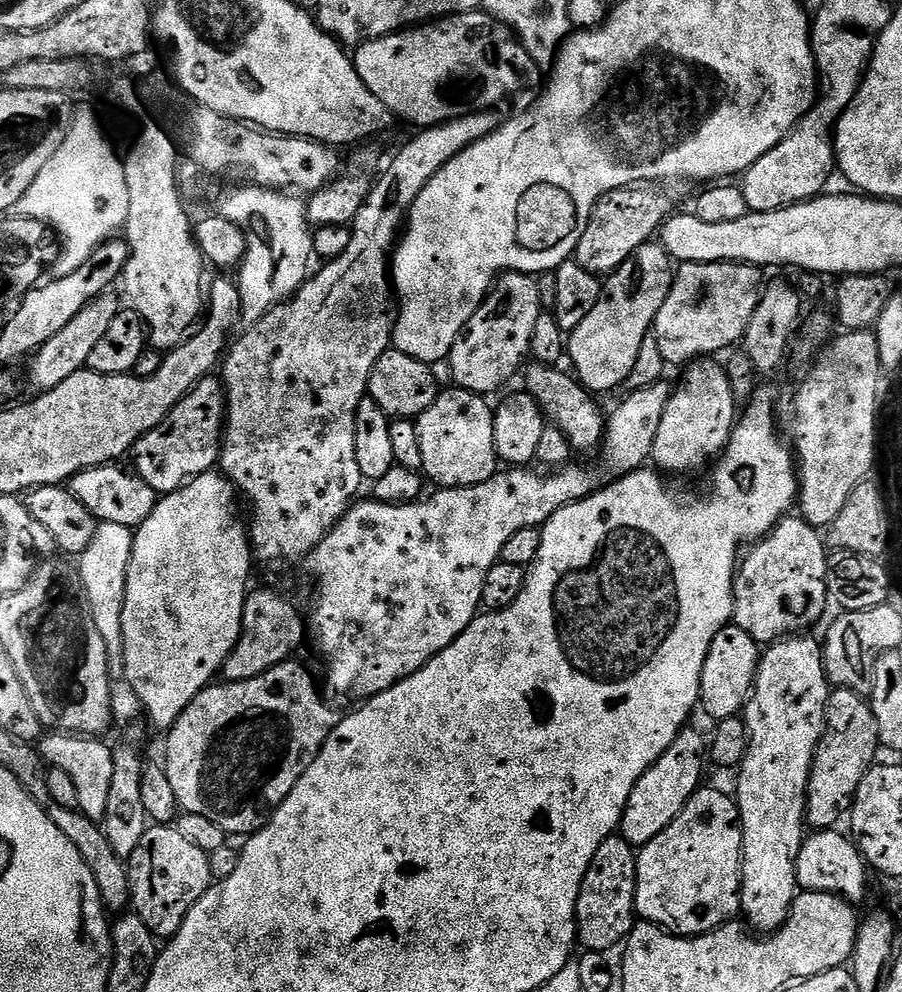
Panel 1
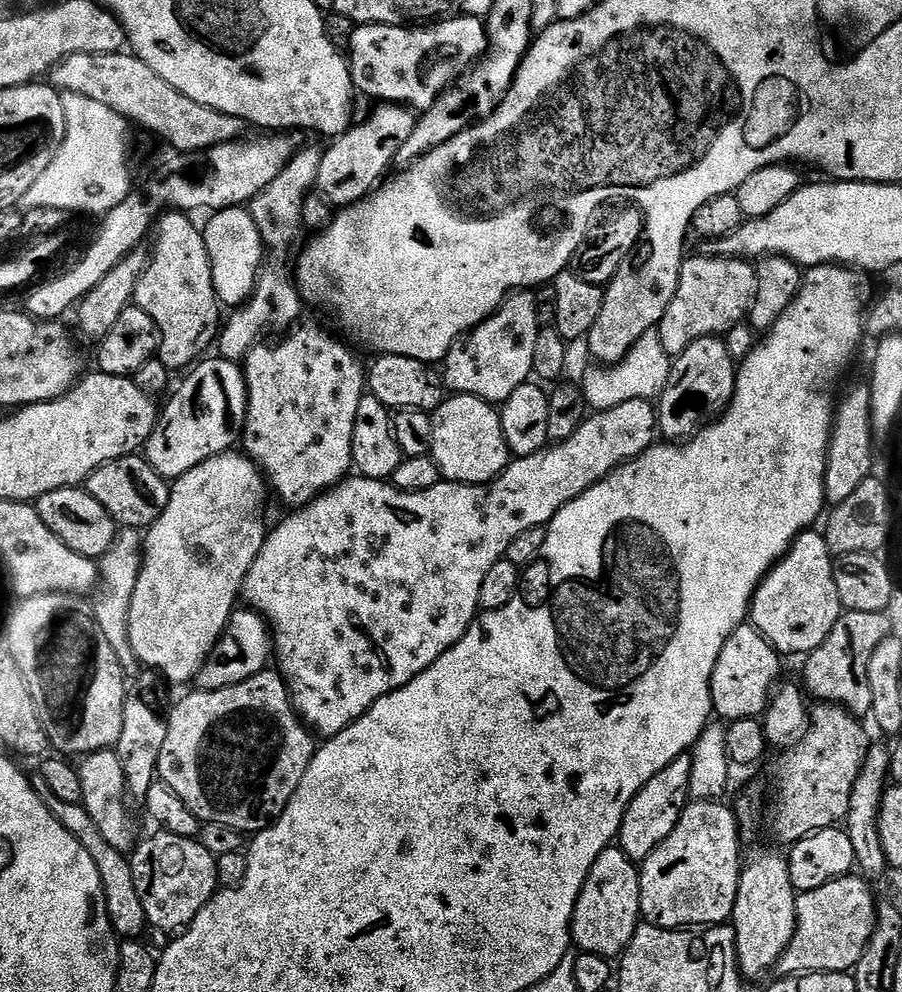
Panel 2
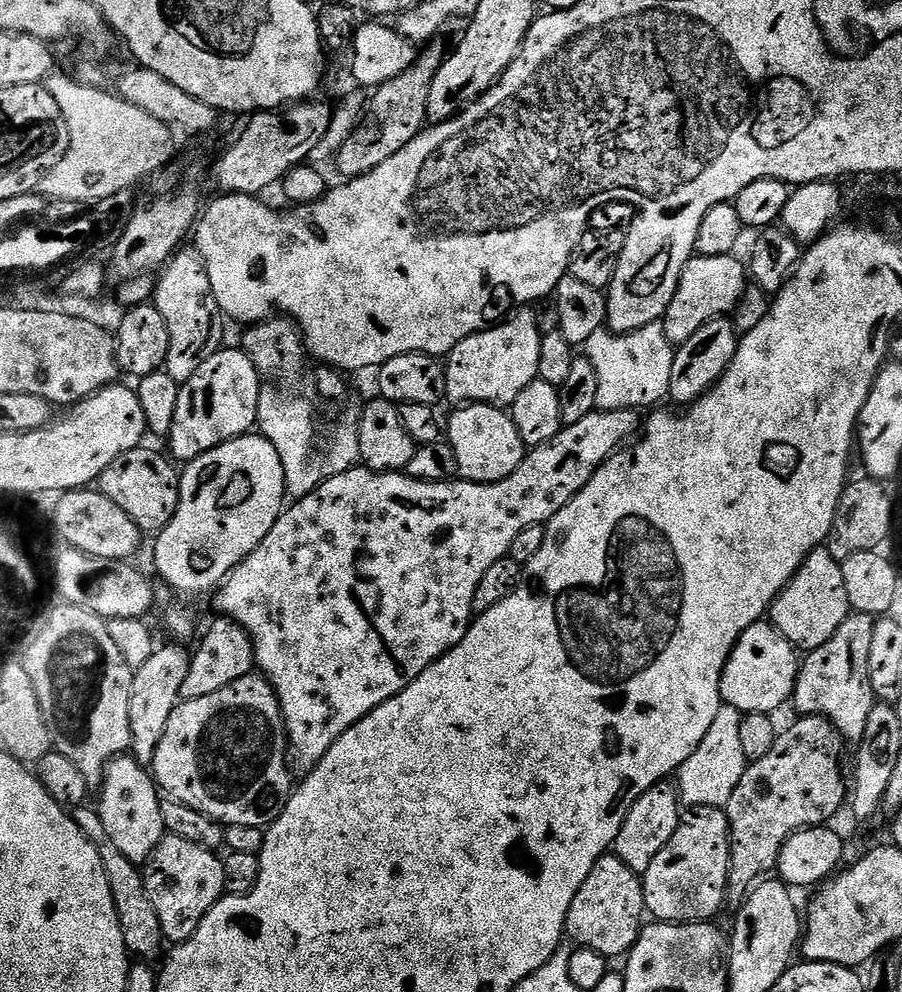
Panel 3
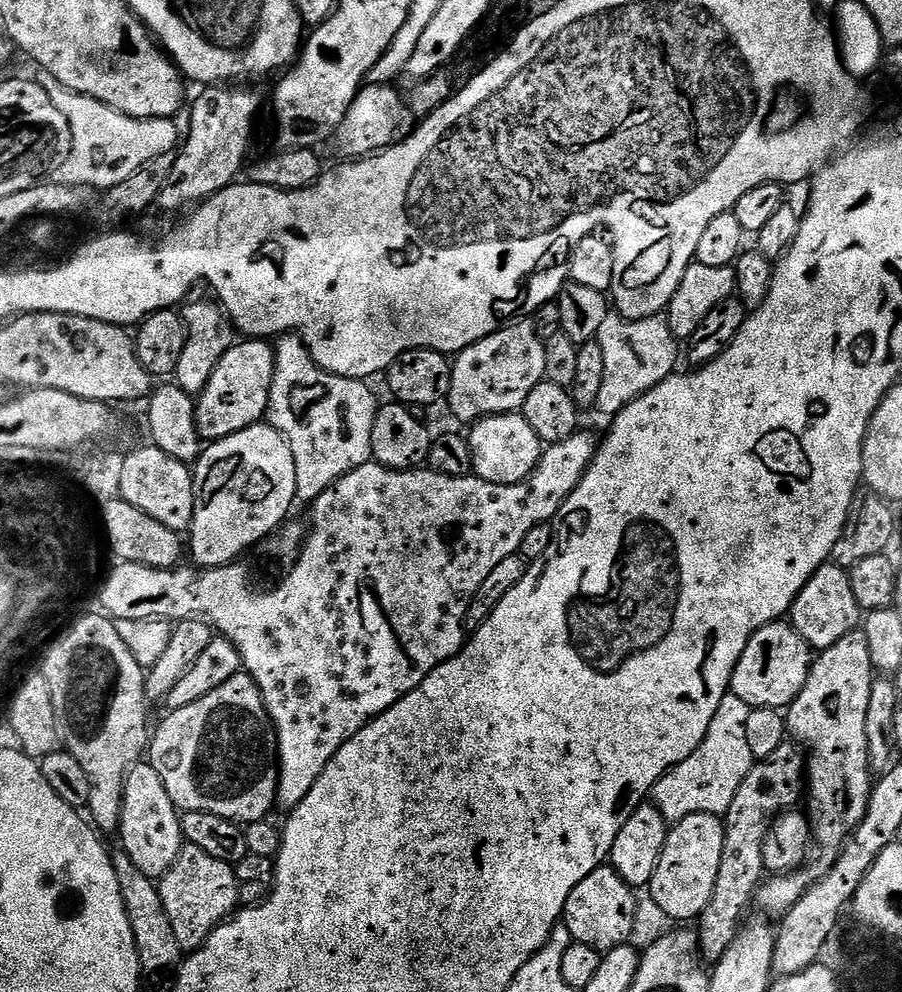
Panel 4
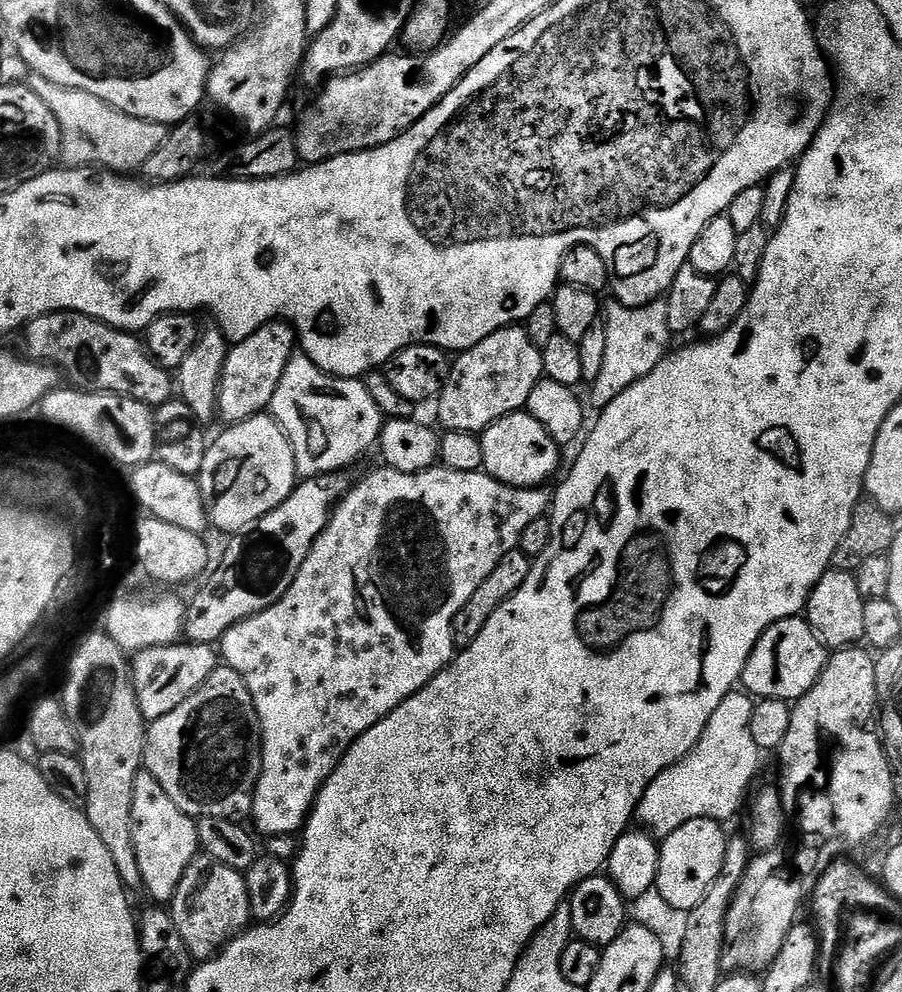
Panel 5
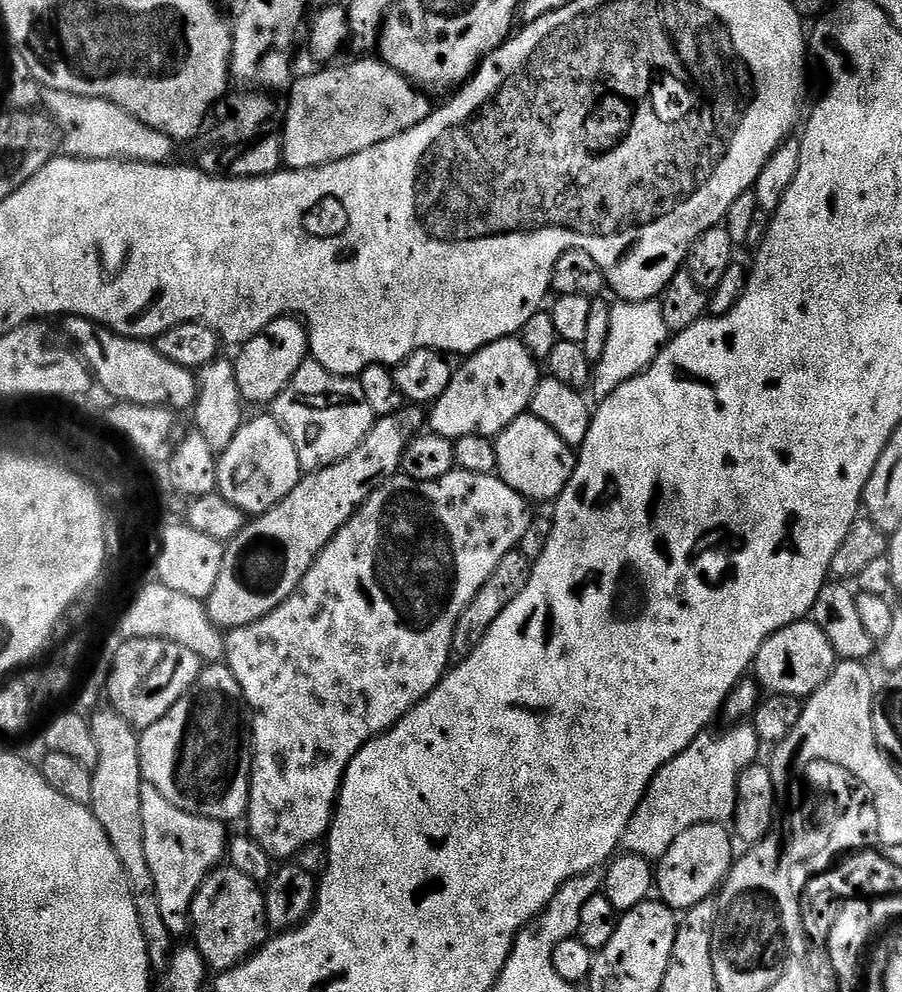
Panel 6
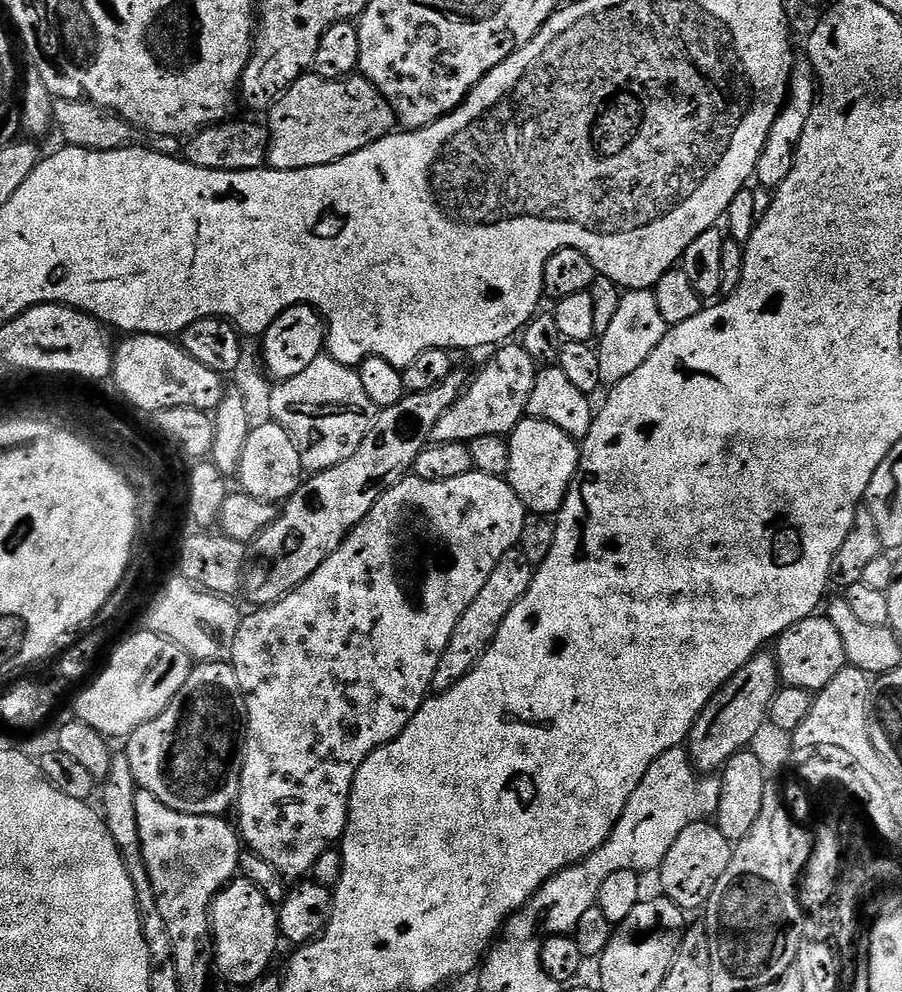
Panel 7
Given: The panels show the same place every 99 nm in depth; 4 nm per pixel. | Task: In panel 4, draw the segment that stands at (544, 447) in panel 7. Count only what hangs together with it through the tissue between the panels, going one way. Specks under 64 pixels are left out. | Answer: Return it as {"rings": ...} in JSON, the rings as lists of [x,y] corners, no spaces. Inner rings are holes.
{"rings":[[[507,412],[504,416],[485,416],[471,425],[472,433],[467,433],[468,453],[472,459],[472,472],[480,480],[495,484],[517,484],[527,480],[531,472],[538,466],[542,455],[542,445],[538,434],[534,434],[530,422],[526,422],[523,414]]]}

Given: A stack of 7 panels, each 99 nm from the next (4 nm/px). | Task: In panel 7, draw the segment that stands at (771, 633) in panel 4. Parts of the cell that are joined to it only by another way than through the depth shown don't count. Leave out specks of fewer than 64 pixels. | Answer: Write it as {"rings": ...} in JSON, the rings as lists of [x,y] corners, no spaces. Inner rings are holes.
{"rings":[[[824,614],[807,616],[793,628],[784,631],[775,641],[774,655],[781,681],[787,687],[804,688],[813,694],[825,688],[846,667],[846,650],[842,646],[842,638]]]}

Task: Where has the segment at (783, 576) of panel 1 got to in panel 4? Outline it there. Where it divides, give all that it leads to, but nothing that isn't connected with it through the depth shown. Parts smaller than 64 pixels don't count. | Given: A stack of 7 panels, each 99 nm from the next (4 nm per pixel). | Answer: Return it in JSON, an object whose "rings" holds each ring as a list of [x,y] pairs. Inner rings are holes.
{"rings":[[[831,562],[820,567],[808,579],[806,586],[802,586],[798,598],[792,604],[790,623],[792,629],[813,650],[834,646],[838,638],[846,638],[846,634],[857,631],[862,624],[862,613],[858,598],[854,598],[854,590],[850,587],[848,572]]]}

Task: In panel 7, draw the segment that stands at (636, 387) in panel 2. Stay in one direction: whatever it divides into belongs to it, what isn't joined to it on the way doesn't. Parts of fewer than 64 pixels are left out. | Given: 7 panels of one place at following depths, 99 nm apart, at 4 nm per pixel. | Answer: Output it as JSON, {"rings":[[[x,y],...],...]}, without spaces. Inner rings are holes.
{"rings":[[[629,289],[621,297],[617,316],[610,322],[606,334],[599,337],[597,352],[601,367],[601,383],[611,386],[629,377],[653,350],[667,332],[667,325],[659,313],[658,300],[653,289]]]}

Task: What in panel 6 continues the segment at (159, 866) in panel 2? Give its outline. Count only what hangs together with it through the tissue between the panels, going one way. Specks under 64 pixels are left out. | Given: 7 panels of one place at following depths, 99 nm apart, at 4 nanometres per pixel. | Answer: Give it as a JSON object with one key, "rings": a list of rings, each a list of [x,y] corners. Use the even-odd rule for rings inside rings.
{"rings":[[[230,866],[214,869],[202,882],[198,894],[192,903],[190,913],[190,936],[194,947],[202,954],[204,963],[213,973],[229,972],[237,968],[243,960],[248,960],[270,939],[270,929],[266,918],[265,889],[254,878],[246,878],[246,874],[234,870]]]}

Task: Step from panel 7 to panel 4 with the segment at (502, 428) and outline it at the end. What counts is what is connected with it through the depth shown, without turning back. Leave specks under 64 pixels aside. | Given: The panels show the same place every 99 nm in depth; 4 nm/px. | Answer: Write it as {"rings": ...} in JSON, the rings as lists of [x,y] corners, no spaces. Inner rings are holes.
{"rings":[[[512,322],[507,326],[502,326],[494,334],[490,334],[486,338],[482,338],[478,342],[474,342],[474,346],[463,348],[463,350],[452,360],[452,377],[450,378],[450,390],[446,397],[446,405],[460,420],[468,420],[467,422],[475,422],[484,419],[485,416],[504,416],[507,412],[519,413],[523,409],[526,397],[530,395],[530,390],[534,390],[534,386],[538,386],[546,374],[546,350],[544,349],[544,341],[536,335],[535,323],[516,324],[520,322]]]}

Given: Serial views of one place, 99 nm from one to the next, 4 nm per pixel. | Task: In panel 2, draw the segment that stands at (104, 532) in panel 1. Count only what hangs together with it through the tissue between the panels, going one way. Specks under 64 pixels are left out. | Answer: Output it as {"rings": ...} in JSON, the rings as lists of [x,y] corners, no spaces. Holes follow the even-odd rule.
{"rings":[[[120,528],[110,550],[106,550],[106,554],[101,556],[98,561],[98,593],[100,592],[100,597],[94,600],[94,615],[102,634],[106,634],[106,642],[110,642],[110,647],[114,650],[118,662],[126,670],[135,669],[138,664],[128,637],[128,615],[143,558],[144,536],[141,529]]]}

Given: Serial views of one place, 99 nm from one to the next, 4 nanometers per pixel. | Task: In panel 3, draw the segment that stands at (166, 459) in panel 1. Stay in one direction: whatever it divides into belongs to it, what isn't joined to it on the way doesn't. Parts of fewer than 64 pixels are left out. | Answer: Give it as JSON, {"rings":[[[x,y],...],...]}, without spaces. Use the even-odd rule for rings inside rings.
{"rings":[[[221,347],[219,352],[206,358],[206,362],[198,366],[194,378],[180,385],[173,422],[166,437],[166,443],[172,447],[173,461],[196,460],[203,452],[209,452],[227,440],[249,435],[257,427],[260,371],[239,347],[228,347]]]}

